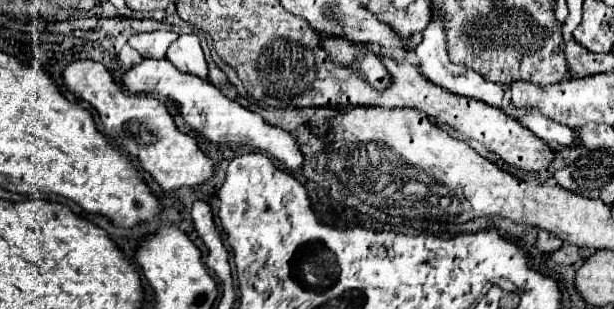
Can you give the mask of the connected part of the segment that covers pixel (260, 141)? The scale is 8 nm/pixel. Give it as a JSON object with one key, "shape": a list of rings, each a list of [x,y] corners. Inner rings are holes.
{"shape":[[[142,60],[140,64],[134,64],[132,68],[128,68],[122,74],[122,84],[132,94],[156,94],[156,96],[166,96],[178,102],[180,114],[186,120],[186,124],[194,132],[202,134],[204,138],[208,138],[214,144],[248,144],[276,158],[288,170],[296,170],[302,166],[302,152],[296,140],[286,130],[266,124],[260,114],[250,112],[248,108],[240,106],[238,102],[232,102],[210,82],[178,72],[174,64],[170,64],[168,60]]]}

